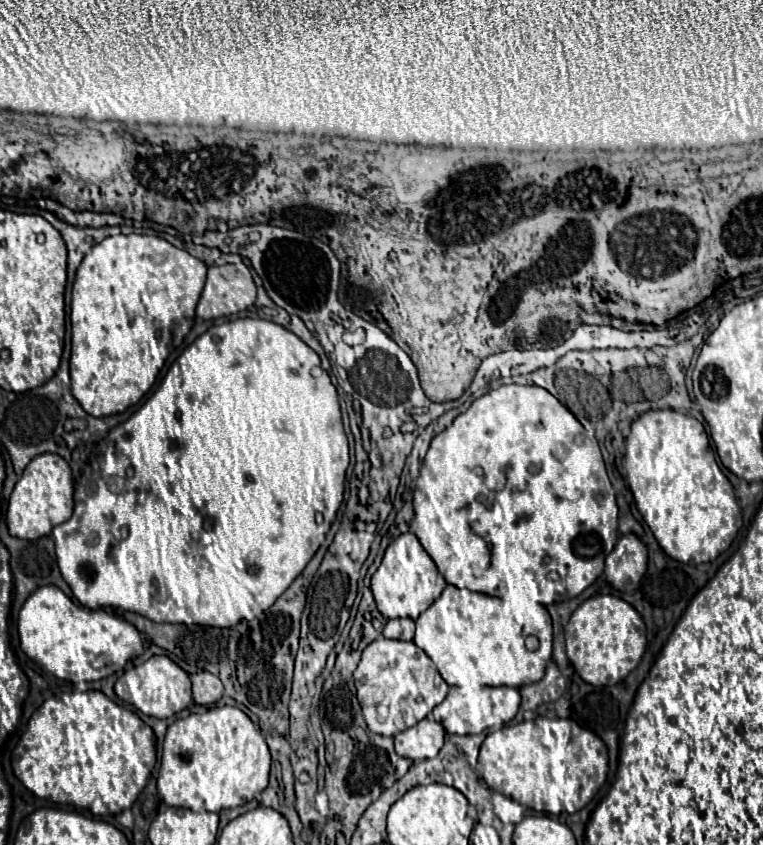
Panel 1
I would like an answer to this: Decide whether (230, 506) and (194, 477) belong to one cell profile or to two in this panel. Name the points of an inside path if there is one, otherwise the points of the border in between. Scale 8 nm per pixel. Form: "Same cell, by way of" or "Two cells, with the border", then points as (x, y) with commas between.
Same cell, by way of (216, 488)

